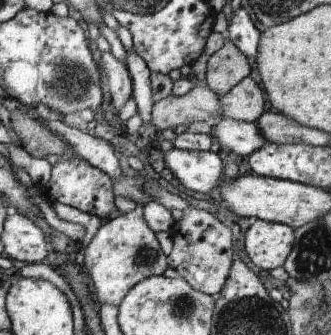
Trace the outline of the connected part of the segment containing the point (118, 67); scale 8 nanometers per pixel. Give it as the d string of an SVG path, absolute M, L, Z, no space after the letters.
M104 51L101 58L113 106L119 111L132 92L131 75L126 64L115 58L111 52Z

